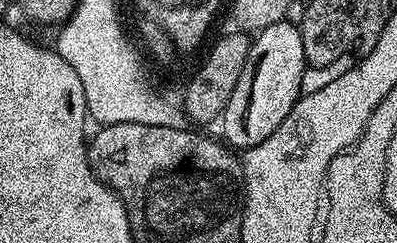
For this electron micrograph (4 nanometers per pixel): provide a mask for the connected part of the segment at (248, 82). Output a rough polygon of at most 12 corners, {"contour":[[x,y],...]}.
{"contour":[[298,24],[256,32],[219,120],[224,142],[267,141],[301,98]]}

